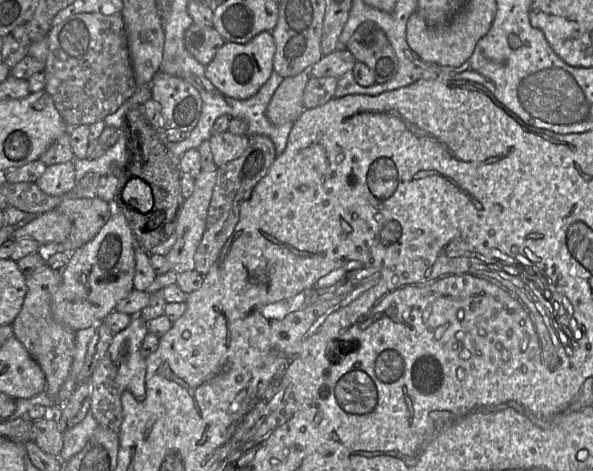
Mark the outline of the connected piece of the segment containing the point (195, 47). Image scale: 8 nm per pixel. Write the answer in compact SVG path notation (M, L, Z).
M192 24L185 32L186 49L201 64L207 66L226 41L213 26Z

